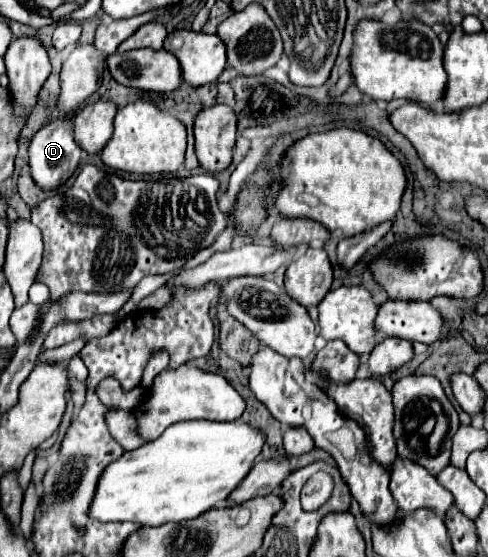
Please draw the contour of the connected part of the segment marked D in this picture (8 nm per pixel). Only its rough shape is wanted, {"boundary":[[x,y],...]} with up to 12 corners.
{"boundary":[[55,119],[29,143],[29,173],[57,191],[77,171],[71,121]]}

